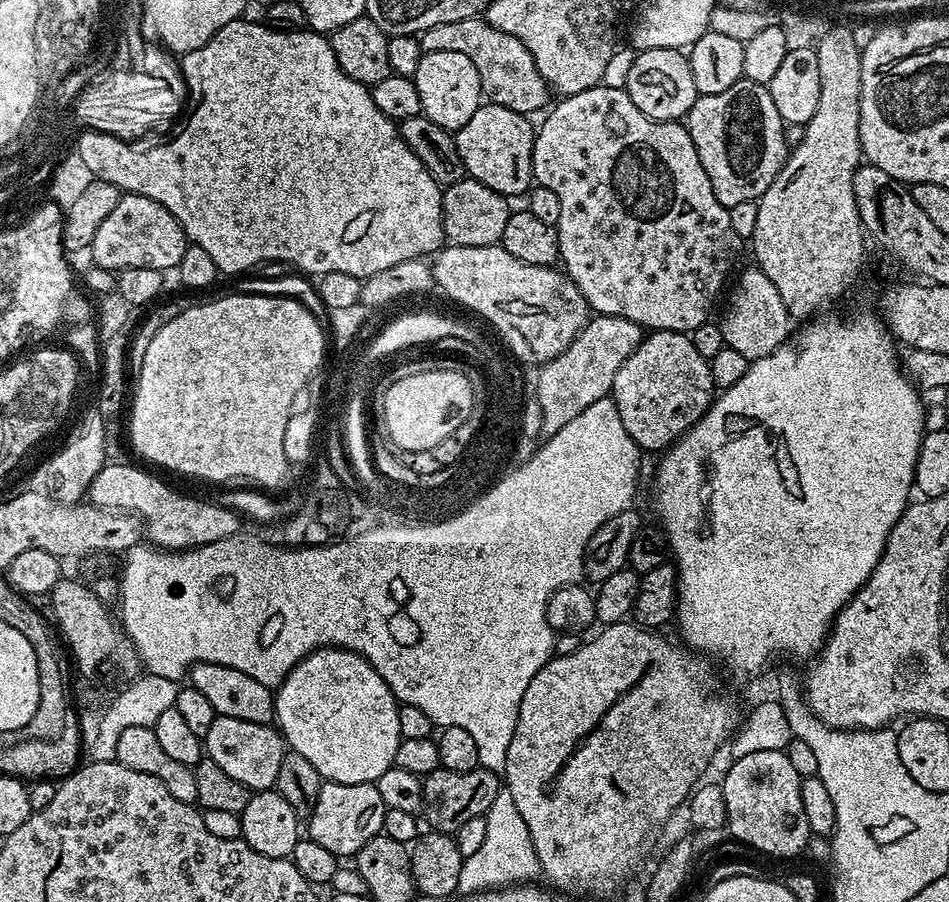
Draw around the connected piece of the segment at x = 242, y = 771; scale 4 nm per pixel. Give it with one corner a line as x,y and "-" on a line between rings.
216,716
210,722
210,730
202,737
202,748
207,759
218,762
219,768
234,782
242,782
242,786
251,788
253,793
271,789
278,778
282,758
286,751
284,737
272,724
258,722
242,722
242,718
226,718

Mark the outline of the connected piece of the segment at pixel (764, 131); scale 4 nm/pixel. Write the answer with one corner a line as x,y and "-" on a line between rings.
742,79
734,82
730,90
722,90
722,94
697,95
686,117
686,127
694,142
694,150
698,150
702,170
706,170
718,202
722,202
726,209
738,206
738,202
759,201
788,159
790,147
784,137
786,125
778,114
778,106
774,106
774,98
770,98
767,84

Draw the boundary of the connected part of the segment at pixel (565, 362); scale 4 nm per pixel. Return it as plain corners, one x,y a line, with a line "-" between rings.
593,315
588,325
579,332
558,354
558,358
548,360
539,365
536,376
536,404
540,407
538,432
547,438
558,434
562,426
567,426
586,406
594,406
594,402
605,399
614,386
614,374
622,367
622,362
638,350
646,335
645,329
630,322
630,318
617,316

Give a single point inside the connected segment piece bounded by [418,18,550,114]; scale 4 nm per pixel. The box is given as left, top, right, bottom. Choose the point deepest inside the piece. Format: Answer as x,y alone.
508,77

